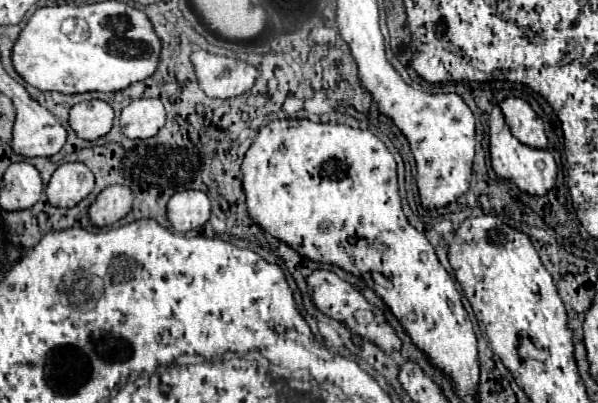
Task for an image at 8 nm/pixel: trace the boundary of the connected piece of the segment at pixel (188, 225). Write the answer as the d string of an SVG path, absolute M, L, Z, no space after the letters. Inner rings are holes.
M179 191L167 203L167 219L175 231L187 233L211 217L211 201L203 191Z

